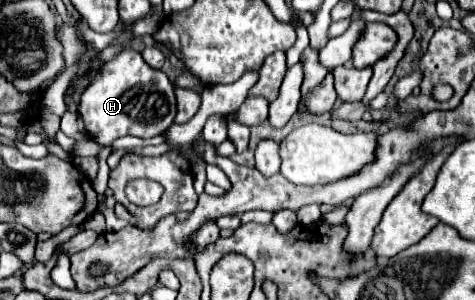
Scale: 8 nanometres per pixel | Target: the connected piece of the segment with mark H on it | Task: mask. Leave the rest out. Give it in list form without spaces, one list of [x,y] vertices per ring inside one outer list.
[[[124,49],[120,55],[116,55],[100,69],[100,75],[84,91],[78,113],[84,119],[90,137],[103,146],[98,153],[100,157],[98,177],[92,181],[92,185],[98,194],[105,195],[110,173],[106,160],[112,152],[112,141],[124,135],[154,137],[168,129],[168,125],[172,125],[176,117],[174,85],[160,69],[152,69],[150,65],[146,65],[138,51]]]

